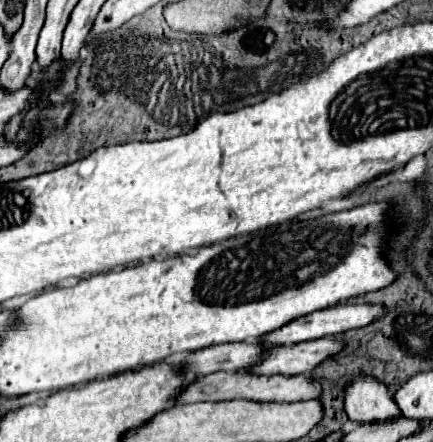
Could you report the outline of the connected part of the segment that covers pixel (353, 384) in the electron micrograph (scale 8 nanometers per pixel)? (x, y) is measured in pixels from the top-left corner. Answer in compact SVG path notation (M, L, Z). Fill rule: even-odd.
M366 376L350 378L344 390L344 410L350 420L374 422L400 414L394 396L382 382L370 382Z

